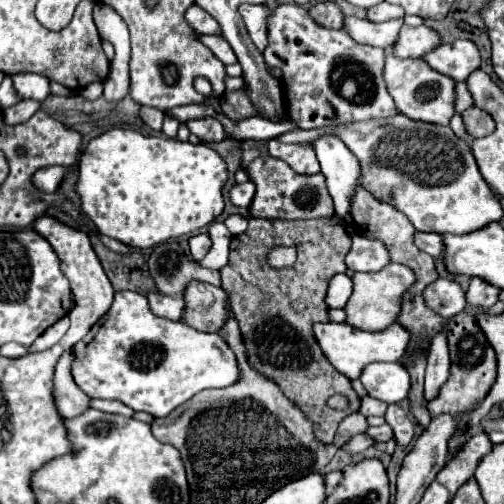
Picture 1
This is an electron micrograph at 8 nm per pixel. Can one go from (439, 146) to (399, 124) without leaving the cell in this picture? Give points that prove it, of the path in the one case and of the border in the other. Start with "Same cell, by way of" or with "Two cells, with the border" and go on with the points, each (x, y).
Same cell, by way of (421, 133)

